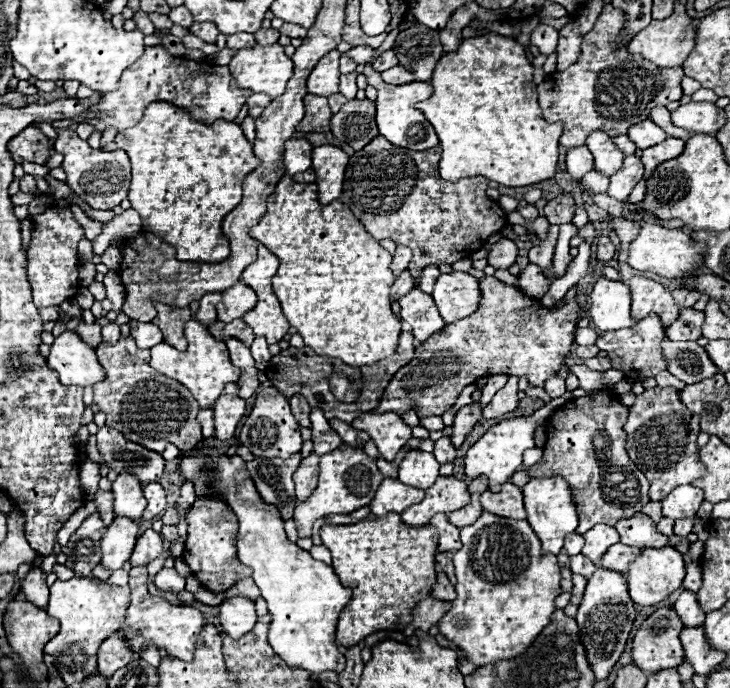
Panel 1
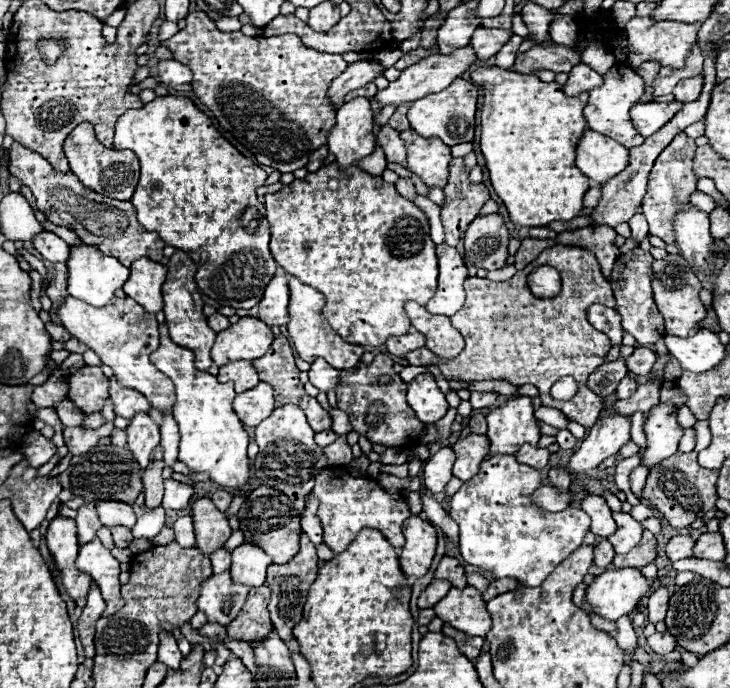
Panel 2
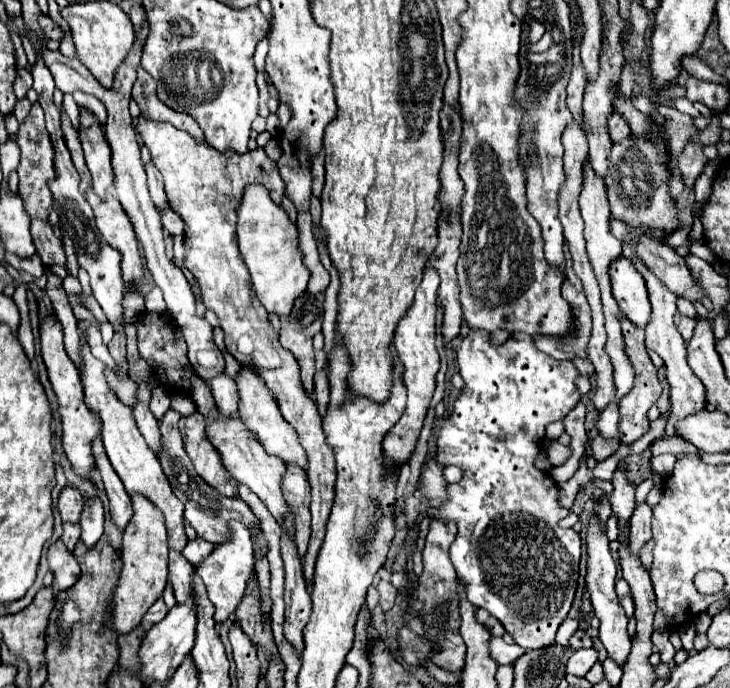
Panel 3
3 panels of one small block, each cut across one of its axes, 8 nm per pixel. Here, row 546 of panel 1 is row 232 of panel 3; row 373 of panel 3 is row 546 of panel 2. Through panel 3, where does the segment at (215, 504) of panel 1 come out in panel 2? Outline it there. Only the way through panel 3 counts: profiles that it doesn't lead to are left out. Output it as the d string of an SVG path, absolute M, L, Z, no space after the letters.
M260 486L254 492L248 494L246 502L238 510L240 530L244 534L244 540L260 546L268 556L272 556L274 564L286 564L298 554L298 538L300 538L300 516L296 508L292 506L290 498L274 488Z

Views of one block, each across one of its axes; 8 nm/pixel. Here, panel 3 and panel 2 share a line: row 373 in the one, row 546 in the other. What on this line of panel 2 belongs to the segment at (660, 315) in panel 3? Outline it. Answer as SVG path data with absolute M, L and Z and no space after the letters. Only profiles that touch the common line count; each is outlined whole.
M672 536L668 546L666 546L666 556L674 560L682 558L692 558L692 548L694 548L694 538L690 536Z

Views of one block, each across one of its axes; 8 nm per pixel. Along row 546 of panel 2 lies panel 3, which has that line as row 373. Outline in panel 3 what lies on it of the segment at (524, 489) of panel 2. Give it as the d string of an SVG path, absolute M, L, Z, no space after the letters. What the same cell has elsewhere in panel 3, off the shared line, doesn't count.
M472 330L462 340L458 348L458 368L466 388L456 400L452 416L440 430L436 458L444 466L456 464L462 468L462 480L448 484L448 500L440 508L430 508L428 516L454 520L458 524L450 558L460 580L466 584L468 600L498 618L524 650L548 648L554 644L558 626L566 620L578 586L580 534L558 526L570 512L558 504L556 482L546 472L534 468L534 456L540 452L546 426L562 420L580 400L580 392L574 384L578 370L570 360L554 360L540 352L530 334L516 332L496 348L490 344L488 332L478 330Z

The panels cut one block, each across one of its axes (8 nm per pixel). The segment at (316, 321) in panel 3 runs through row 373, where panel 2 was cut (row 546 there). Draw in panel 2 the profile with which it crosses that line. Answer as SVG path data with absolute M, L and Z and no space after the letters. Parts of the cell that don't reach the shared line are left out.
M304 532L300 534L300 552L290 562L286 562L284 566L268 566L266 586L270 586L270 590L272 590L268 610L272 614L274 630L284 642L292 640L292 628L302 620L302 608L304 608L304 602L308 596L308 588L316 580L316 574L318 574L316 546L310 542L310 538Z

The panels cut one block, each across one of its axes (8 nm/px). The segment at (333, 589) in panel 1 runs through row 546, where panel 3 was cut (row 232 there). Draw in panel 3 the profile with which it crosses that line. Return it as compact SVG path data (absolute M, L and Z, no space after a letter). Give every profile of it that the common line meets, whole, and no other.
M248 184L244 190L242 206L238 210L238 244L242 260L246 262L254 292L268 314L288 316L294 300L306 290L310 270L302 262L302 250L298 246L298 226L286 214L286 210L272 202L266 186Z

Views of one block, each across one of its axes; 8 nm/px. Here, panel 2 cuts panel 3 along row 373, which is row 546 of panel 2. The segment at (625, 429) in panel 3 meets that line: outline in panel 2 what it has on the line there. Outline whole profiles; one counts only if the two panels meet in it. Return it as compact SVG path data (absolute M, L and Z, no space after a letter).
M644 530L642 540L638 542L638 546L634 546L634 550L630 550L628 554L616 554L614 556L614 568L642 568L650 562L654 562L656 558L656 538L652 532Z

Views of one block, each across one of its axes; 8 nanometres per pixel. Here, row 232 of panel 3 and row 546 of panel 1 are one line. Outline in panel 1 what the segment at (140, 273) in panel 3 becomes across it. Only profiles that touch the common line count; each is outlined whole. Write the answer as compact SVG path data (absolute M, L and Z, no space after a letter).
M116 516L110 524L108 532L100 540L102 548L102 564L108 570L118 570L126 560L130 560L130 554L136 546L136 540L140 538L140 526L138 522Z

